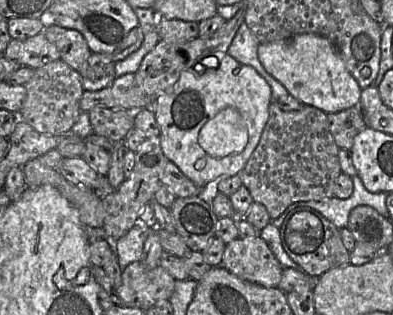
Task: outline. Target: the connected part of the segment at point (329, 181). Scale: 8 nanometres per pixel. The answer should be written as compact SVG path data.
M273 100L269 105L269 118L260 141L238 175L254 202L264 205L273 221L278 219L293 203L334 197L334 183L342 173L339 150L329 129L327 113L305 104L299 110L284 111Z

